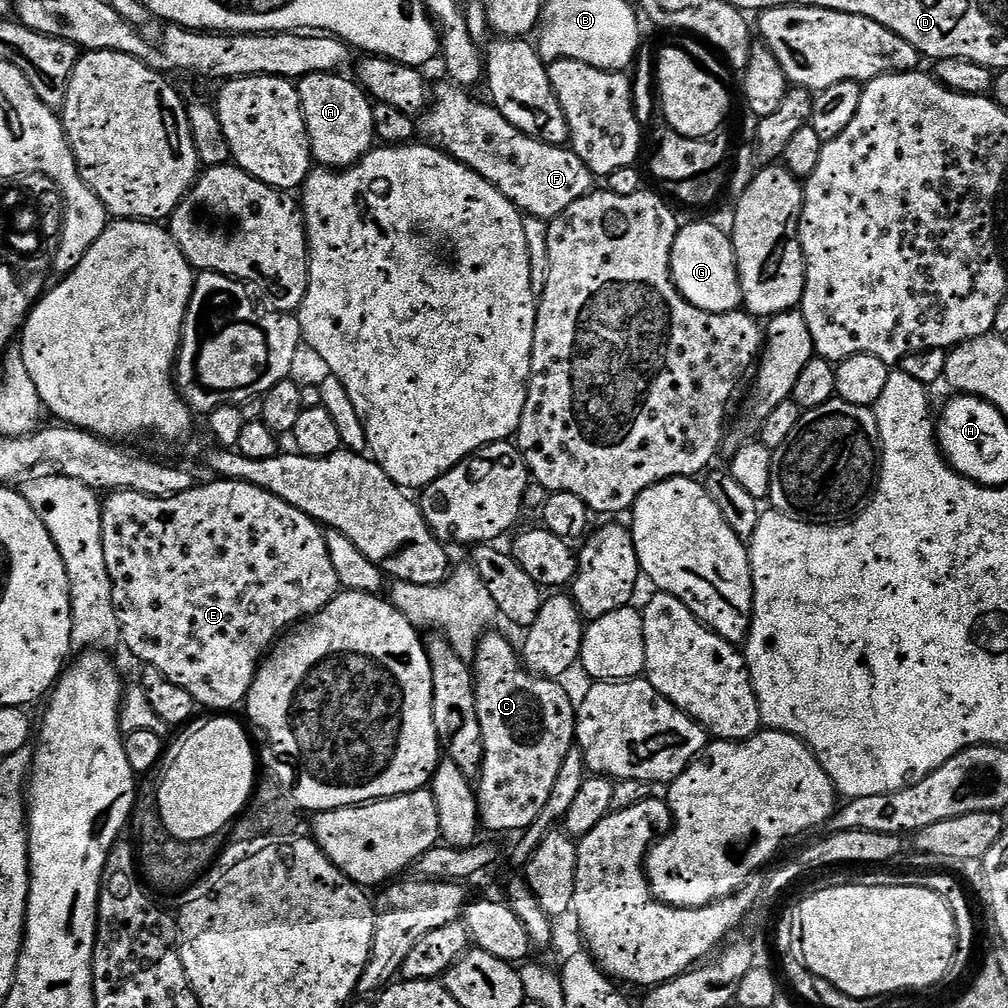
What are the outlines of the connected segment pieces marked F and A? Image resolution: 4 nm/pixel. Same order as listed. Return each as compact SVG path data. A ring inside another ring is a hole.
M443 82L435 85L430 103L418 120L418 128L435 147L474 170L490 182L524 216L552 221L566 206L574 206L578 198L594 188L592 171L571 147L547 144L528 136L518 126L506 122L490 102L484 104L472 97L469 89Z
M319 72L298 82L300 105L308 127L312 159L317 165L333 170L350 168L372 151L376 140L374 104L355 79L347 80L336 72Z

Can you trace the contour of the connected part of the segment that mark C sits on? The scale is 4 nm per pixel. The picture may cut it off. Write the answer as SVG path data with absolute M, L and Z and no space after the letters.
M495 630L485 635L474 660L476 678L476 701L478 702L478 722L482 726L484 762L478 777L478 799L480 802L480 822L492 832L523 833L525 828L542 814L550 790L558 778L562 758L574 746L576 738L576 709L574 700L568 697L563 683L546 676L529 672L522 663L521 653L504 636Z

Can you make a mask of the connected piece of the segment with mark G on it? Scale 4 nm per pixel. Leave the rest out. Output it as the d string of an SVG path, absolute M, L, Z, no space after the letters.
M704 220L685 223L676 233L672 251L672 281L691 304L698 306L698 310L714 314L737 311L742 304L742 290L731 235Z

